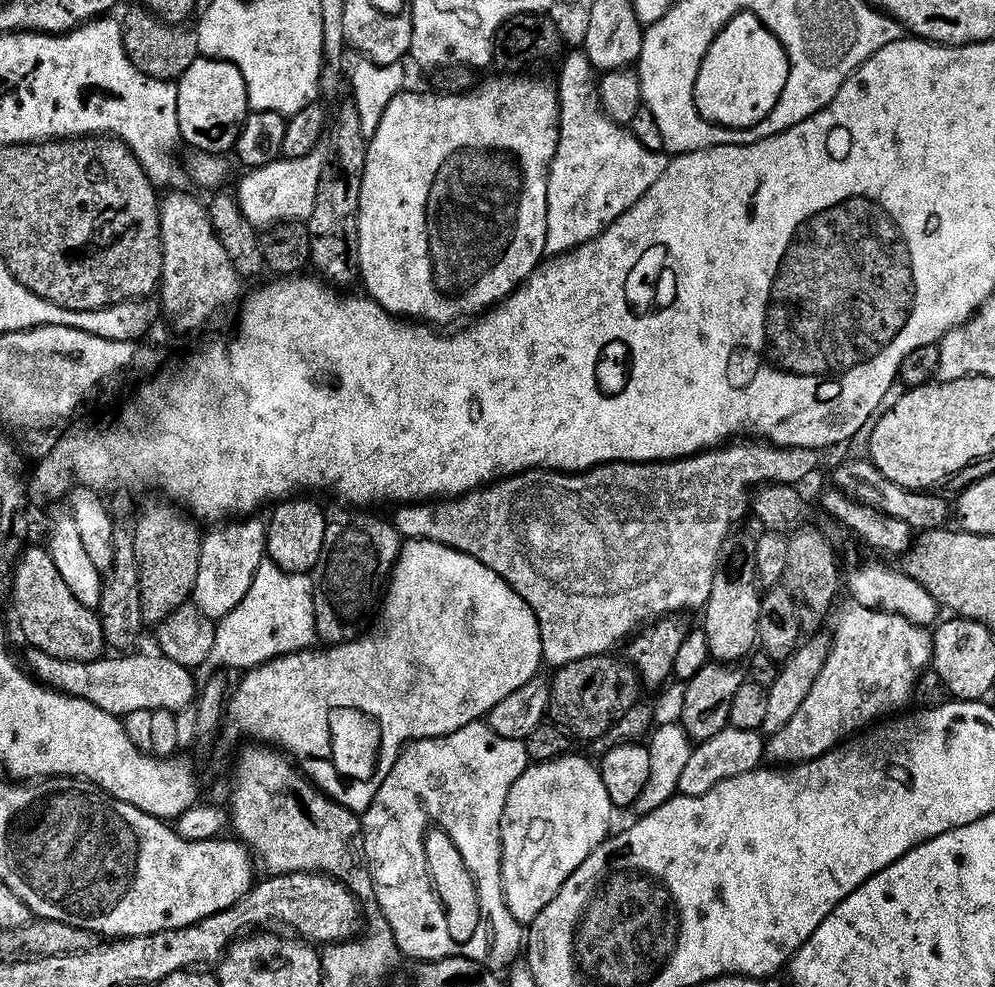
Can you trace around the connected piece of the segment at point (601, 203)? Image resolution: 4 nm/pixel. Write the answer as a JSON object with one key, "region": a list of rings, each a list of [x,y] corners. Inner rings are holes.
{"region":[[[582,50],[565,55],[564,69],[560,72],[558,95],[560,97],[560,141],[556,147],[556,157],[552,160],[552,168],[548,171],[548,209],[546,210],[546,253],[555,258],[564,256],[581,248],[586,242],[596,240],[626,210],[630,210],[662,178],[668,169],[668,160],[656,160],[650,149],[636,136],[628,133],[627,127],[616,124],[605,116],[600,107],[598,91],[598,73],[590,58]]]}

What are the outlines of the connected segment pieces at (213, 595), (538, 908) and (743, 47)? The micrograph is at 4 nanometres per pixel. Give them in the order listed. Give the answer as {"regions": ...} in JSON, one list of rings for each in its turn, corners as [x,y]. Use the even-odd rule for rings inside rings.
{"regions":[[[[240,518],[235,522],[224,522],[212,533],[203,537],[202,558],[198,562],[198,582],[194,603],[202,614],[217,622],[229,616],[246,598],[256,577],[256,571],[265,563],[268,533],[265,521],[256,518]]],[[[575,754],[533,763],[520,775],[518,782],[514,782],[506,798],[504,824],[500,828],[500,841],[504,847],[500,874],[506,906],[521,926],[531,926],[538,914],[550,906],[566,881],[579,870],[582,862],[590,858],[599,844],[609,839],[612,815],[610,794],[606,794],[606,782],[602,782],[599,767]]],[[[738,15],[720,31],[702,62],[702,73],[714,74],[714,95],[704,98],[703,79],[694,82],[694,106],[704,121],[724,126],[754,126],[766,118],[764,102],[777,100],[789,78],[789,58],[777,36],[756,15]],[[727,104],[724,116],[716,116],[716,108]],[[736,104],[744,104],[736,108]],[[737,114],[737,116],[736,116]]]]}

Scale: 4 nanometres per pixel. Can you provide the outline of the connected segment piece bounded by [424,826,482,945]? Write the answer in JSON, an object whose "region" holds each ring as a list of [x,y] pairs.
{"region":[[[443,827],[432,828],[434,829],[427,829],[424,834],[424,853],[432,886],[447,918],[449,941],[453,945],[468,944],[473,940],[478,926],[481,927],[482,924],[478,884],[466,866],[460,848],[449,838]]]}

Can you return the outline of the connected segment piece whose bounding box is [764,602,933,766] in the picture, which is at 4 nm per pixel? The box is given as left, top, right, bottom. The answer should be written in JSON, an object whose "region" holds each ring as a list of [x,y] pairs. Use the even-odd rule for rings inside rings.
{"region":[[[855,602],[840,612],[836,620],[836,633],[830,636],[828,660],[822,666],[810,694],[806,694],[806,702],[782,726],[782,730],[771,733],[764,745],[764,760],[772,766],[795,766],[805,764],[808,760],[816,760],[831,752],[838,744],[857,735],[861,730],[899,713],[909,707],[908,699],[916,688],[916,676],[920,676],[933,663],[933,633],[927,627],[912,624],[906,618],[889,612],[879,612]]]}

